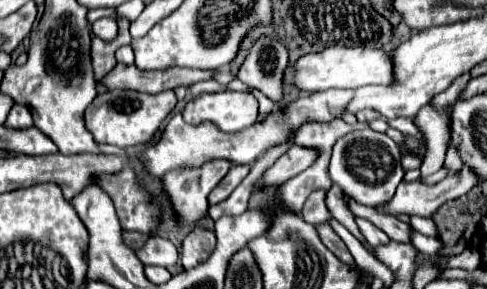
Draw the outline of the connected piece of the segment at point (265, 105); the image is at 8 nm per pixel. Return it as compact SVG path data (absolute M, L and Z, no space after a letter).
M251 88L251 93L255 96L259 103L259 115L257 118L257 122L262 122L265 117L273 112L276 108L275 104L269 100L262 92L259 92L259 90L255 88Z

